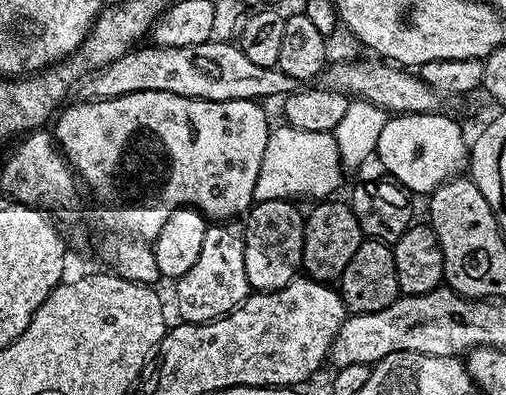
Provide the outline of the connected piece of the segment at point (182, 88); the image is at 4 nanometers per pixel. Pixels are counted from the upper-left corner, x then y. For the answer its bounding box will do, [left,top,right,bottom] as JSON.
[83,40,298,102]

